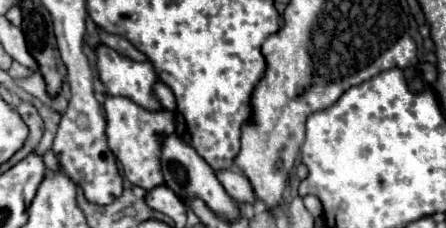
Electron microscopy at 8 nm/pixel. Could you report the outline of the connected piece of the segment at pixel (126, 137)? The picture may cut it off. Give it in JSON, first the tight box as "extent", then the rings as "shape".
{"extent":[104,97,174,189],"shape":[[[108,97],[104,103],[106,109],[106,135],[108,135],[108,145],[116,159],[122,163],[126,177],[142,187],[142,189],[154,189],[164,183],[162,171],[160,171],[160,143],[162,135],[174,133],[174,113],[172,111],[146,111],[134,101],[126,97]]]}

